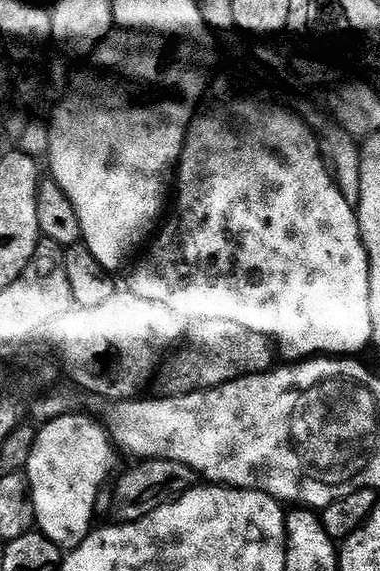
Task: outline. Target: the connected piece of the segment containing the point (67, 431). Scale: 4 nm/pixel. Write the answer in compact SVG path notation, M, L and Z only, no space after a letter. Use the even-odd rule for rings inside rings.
M56 419L38 428L35 448L27 462L25 474L31 486L38 530L61 548L78 547L92 530L91 522L97 516L97 509L92 507L91 499L98 503L101 499L95 487L104 490L99 479L107 483L108 478L103 475L103 471L111 475L107 463L117 463L116 448L107 451L107 446L112 443L103 443L103 436L95 431L95 427L75 427L75 423L59 423ZM87 435L95 435L95 439L87 439ZM79 455L91 455L91 459L83 459L83 463L79 463ZM79 467L83 467L87 475L83 475Z

